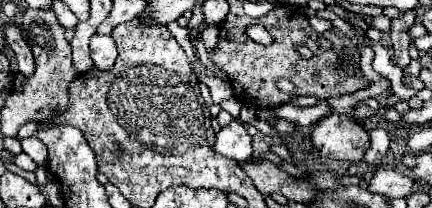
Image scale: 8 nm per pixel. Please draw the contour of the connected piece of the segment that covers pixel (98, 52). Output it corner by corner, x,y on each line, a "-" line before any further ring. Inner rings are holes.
96,33
90,39
90,53
94,59
94,67
100,71
108,71
114,65
116,55
118,55
118,49
116,49
116,43
112,41
112,35

